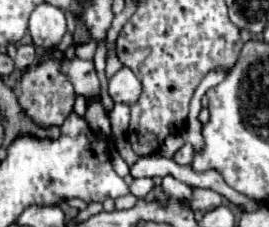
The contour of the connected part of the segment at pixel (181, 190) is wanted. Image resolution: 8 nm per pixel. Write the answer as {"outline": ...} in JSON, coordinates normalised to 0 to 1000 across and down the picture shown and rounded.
{"outline":[[[610,775],[602,784],[602,828],[632,855],[632,863],[654,863],[654,872],[691,872],[691,863],[706,863],[706,828],[684,811],[684,802],[669,802],[669,793],[654,793],[647,775]]]}

